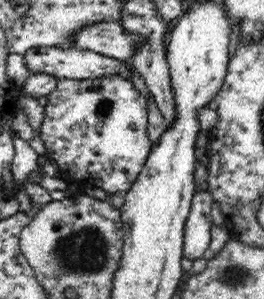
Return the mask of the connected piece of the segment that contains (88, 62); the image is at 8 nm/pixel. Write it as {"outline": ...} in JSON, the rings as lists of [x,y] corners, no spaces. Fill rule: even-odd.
{"outline":[[[39,46],[30,49],[24,57],[32,74],[44,72],[64,81],[121,77],[132,82],[132,75],[136,71],[131,62],[92,50],[60,52],[50,47]]]}

